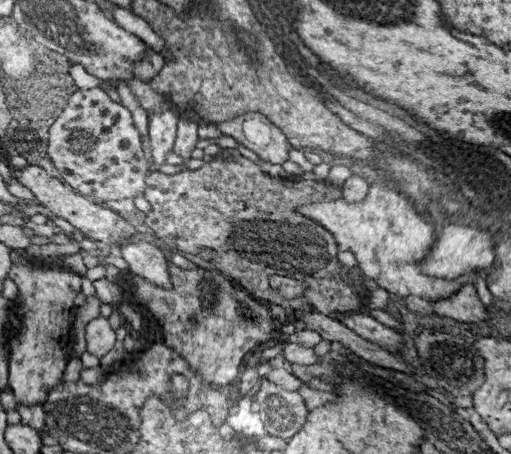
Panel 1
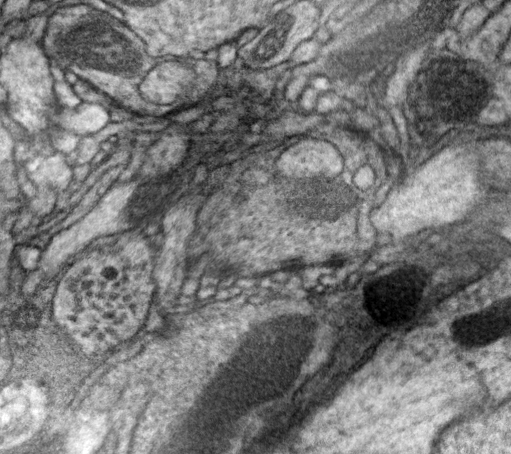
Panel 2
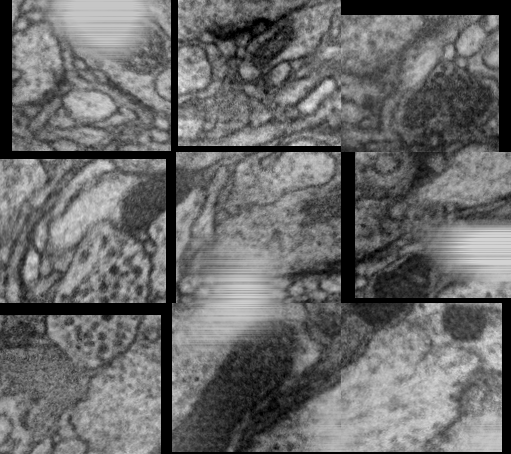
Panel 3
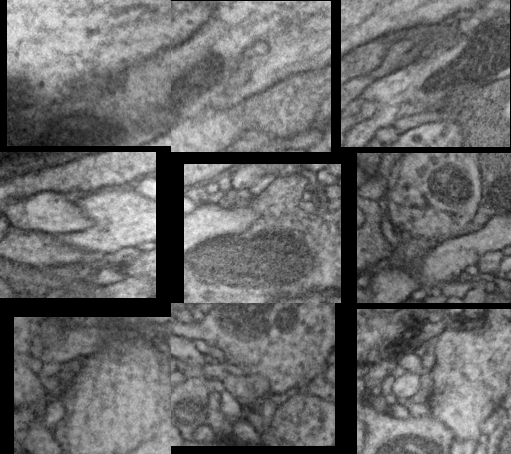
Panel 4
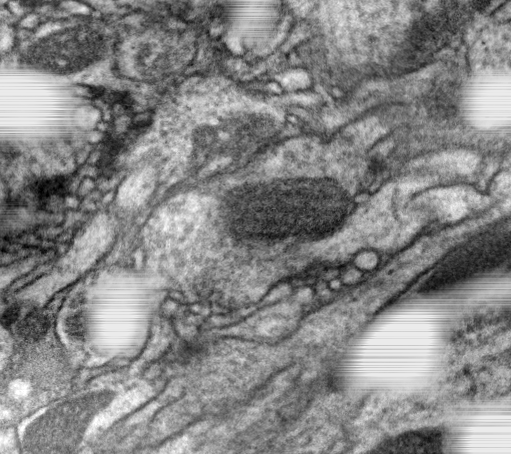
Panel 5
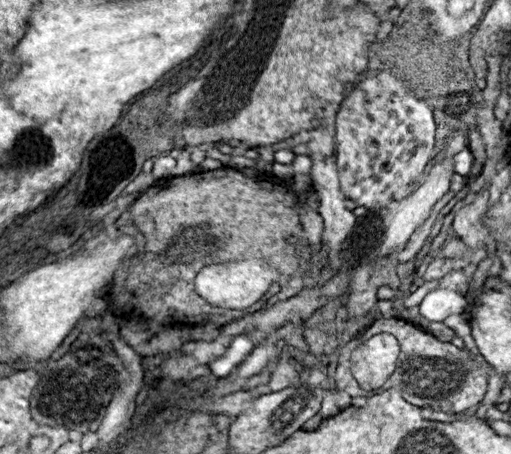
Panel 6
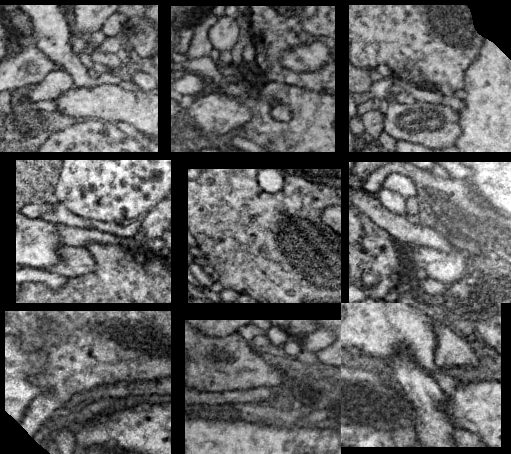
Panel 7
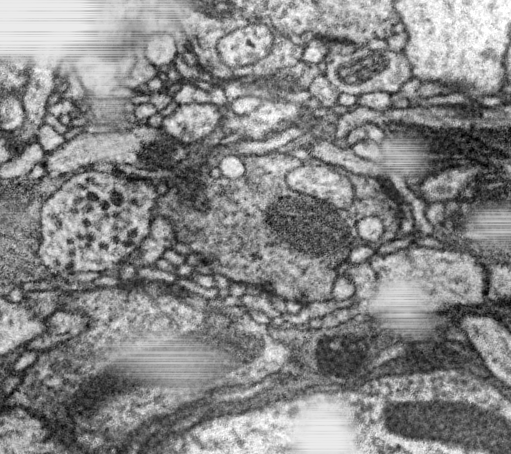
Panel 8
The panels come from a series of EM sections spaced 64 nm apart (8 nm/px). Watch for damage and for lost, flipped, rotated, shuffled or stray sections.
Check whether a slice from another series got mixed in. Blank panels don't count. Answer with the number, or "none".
none

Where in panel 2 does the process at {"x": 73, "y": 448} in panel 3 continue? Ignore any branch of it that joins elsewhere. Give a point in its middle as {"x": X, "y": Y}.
{"x": 101, "y": 397}

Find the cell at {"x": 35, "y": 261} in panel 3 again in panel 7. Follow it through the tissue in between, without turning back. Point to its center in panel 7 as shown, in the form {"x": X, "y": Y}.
{"x": 50, "y": 29}

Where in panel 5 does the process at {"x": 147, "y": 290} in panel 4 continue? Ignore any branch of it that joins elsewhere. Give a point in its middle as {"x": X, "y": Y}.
{"x": 365, "y": 132}

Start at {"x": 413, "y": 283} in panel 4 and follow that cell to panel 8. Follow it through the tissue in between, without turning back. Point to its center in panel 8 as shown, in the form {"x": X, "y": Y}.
{"x": 188, "y": 124}

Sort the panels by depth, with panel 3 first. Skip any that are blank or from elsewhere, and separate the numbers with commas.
3, 6, 2, 8, 7, 1, 5, 4

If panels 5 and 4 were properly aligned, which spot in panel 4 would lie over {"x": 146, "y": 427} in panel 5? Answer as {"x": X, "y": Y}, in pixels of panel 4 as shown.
{"x": 395, "y": 49}

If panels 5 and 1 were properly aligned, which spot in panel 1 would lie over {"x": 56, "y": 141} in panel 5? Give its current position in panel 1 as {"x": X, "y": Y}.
{"x": 66, "y": 309}

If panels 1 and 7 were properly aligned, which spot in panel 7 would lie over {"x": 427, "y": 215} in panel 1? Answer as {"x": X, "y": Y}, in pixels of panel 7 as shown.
{"x": 360, "y": 351}

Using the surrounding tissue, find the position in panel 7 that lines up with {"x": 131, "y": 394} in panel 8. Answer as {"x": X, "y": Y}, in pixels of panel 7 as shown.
{"x": 85, "y": 348}

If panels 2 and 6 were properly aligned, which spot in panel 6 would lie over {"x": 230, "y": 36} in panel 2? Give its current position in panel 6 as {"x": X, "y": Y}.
{"x": 330, "y": 423}

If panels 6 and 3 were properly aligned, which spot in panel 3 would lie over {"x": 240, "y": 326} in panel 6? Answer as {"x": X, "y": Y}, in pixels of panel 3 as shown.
{"x": 306, "y": 122}

